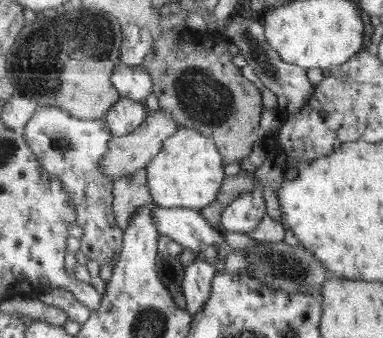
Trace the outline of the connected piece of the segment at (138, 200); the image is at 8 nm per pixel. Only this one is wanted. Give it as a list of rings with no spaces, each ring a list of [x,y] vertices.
[[[140,169],[115,182],[115,200],[113,209],[120,226],[124,230],[130,227],[131,220],[143,208],[151,205],[153,195],[148,187],[148,169]]]

